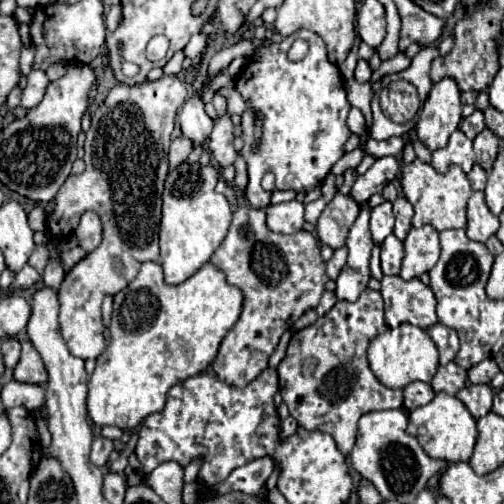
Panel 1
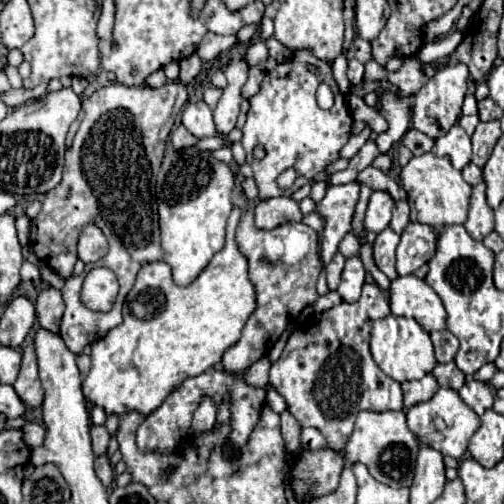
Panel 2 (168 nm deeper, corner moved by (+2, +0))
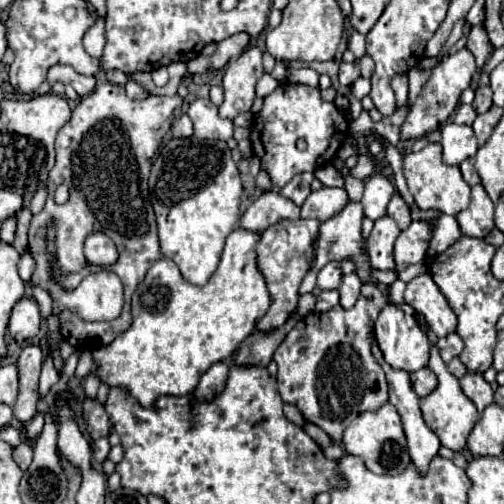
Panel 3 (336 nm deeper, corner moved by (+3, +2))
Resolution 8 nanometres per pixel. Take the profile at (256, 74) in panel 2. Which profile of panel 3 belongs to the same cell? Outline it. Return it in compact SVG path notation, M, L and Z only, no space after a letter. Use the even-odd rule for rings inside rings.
M264 74L264 76L260 78L260 82L258 82L256 92L258 92L258 96L260 96L260 98L264 98L264 96L272 94L272 92L276 90L276 86L278 86L278 84L280 84L280 82L278 82L278 80L274 80L270 74Z

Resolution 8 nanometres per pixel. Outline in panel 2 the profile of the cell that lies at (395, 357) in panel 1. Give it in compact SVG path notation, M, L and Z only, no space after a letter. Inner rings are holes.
M387 316L383 320L377 320L371 328L371 354L375 364L397 382L419 380L429 374L437 364L429 334L413 318Z

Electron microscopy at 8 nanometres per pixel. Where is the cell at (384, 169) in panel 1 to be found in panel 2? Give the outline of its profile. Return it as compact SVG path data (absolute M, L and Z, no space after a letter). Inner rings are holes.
M359 182L329 186L325 198L317 204L317 212L325 220L325 230L321 234L321 260L325 264L329 264L329 260L335 256L341 236L351 230L351 218L359 200L359 192Z

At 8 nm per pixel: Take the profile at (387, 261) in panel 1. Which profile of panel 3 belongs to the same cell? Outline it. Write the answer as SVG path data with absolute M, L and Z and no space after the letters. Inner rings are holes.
M382 216L374 222L374 228L366 240L372 268L376 268L376 270L394 270L396 268L392 248L394 248L394 240L398 238L398 234L400 234L400 228L396 226L396 222L392 222L392 218Z

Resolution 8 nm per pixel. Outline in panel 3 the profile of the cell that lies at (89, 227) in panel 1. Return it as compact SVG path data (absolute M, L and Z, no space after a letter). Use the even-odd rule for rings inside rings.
M90 234L84 244L84 254L88 264L110 266L118 260L116 244L106 234Z

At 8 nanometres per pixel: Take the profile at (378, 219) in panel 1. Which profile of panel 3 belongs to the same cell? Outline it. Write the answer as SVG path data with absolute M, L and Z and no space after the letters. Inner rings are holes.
M380 172L372 174L364 184L364 196L362 196L364 214L370 220L382 218L386 214L386 206L388 206L390 198L394 196L394 192L396 192L396 188L386 176L382 176Z

